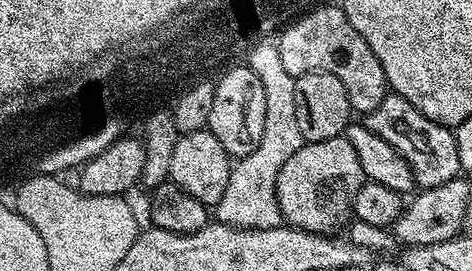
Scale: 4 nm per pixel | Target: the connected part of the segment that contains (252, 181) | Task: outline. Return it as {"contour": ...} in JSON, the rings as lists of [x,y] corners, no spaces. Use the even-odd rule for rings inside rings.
{"contour":[[[261,41],[251,48],[246,55],[246,66],[252,70],[254,77],[262,81],[262,93],[266,93],[266,129],[262,129],[262,141],[258,141],[258,149],[254,153],[245,155],[235,160],[230,173],[230,185],[226,185],[226,193],[222,193],[222,201],[218,201],[214,208],[215,222],[224,223],[227,227],[234,227],[241,231],[265,231],[271,227],[281,226],[282,216],[279,207],[276,206],[276,175],[298,153],[298,149],[305,144],[302,137],[302,129],[298,129],[298,117],[294,110],[294,85],[296,76],[286,73],[282,66],[280,54],[276,43]]]}

